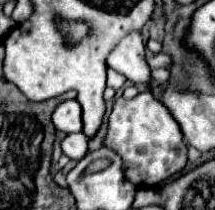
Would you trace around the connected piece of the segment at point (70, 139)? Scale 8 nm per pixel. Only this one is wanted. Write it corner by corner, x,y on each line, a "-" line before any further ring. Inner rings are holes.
77,132
77,134
67,134
61,142
61,148
63,148
63,154
69,156
71,160
81,160
87,152
87,142
89,138
85,138
83,132

